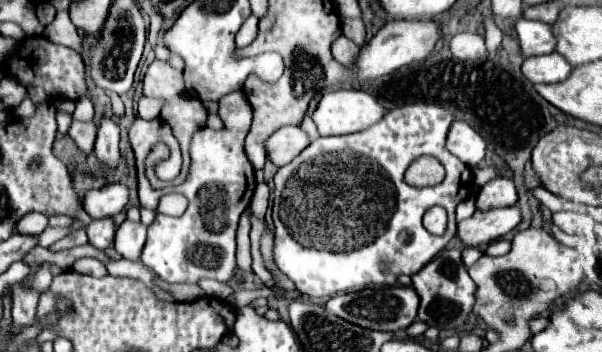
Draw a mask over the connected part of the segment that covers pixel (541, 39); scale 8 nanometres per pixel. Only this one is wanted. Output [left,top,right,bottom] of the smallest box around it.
[515,19,557,57]

